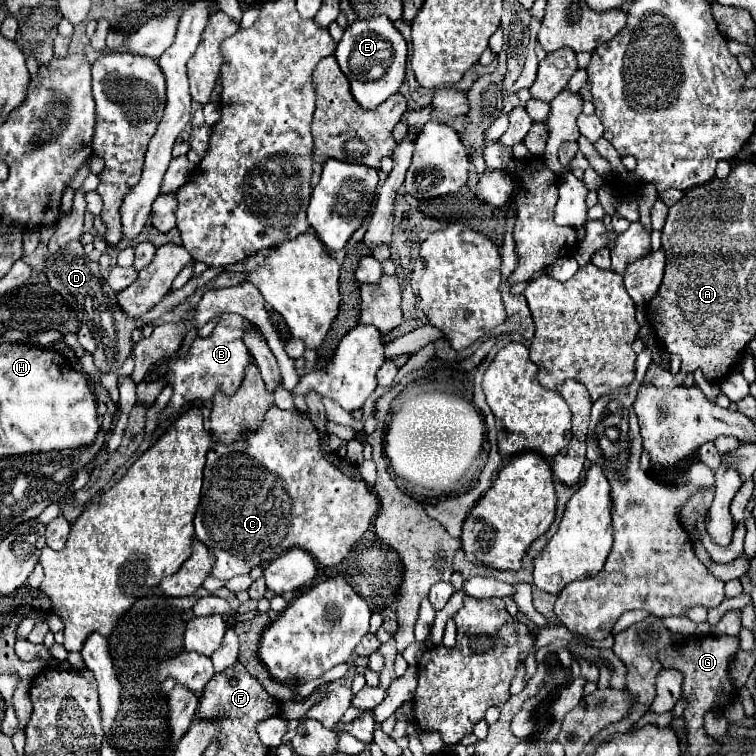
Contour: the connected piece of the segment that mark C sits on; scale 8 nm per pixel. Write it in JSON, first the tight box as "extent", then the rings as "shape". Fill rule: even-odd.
{"extent":[195,407,379,579],"shape":[[[271,407],[265,421],[255,431],[245,431],[241,439],[227,445],[215,441],[207,453],[201,503],[195,513],[195,537],[207,545],[215,555],[211,575],[217,579],[231,579],[245,575],[253,567],[261,567],[277,559],[291,547],[301,547],[315,555],[315,561],[323,565],[341,563],[355,541],[369,529],[371,519],[379,511],[379,497],[369,491],[361,479],[351,479],[331,465],[319,451],[319,433],[311,421],[299,421],[297,415]]]}

